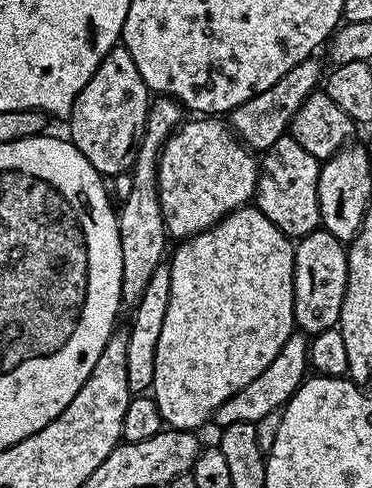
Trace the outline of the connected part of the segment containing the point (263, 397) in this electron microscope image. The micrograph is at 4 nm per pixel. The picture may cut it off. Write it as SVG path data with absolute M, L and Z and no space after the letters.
M293 332L286 340L286 344L282 344L282 348L278 348L278 356L274 356L270 365L262 368L262 372L258 372L258 376L254 376L254 380L250 380L250 384L246 384L246 388L234 392L234 396L230 396L230 400L226 400L218 407L214 415L217 427L257 423L266 416L283 411L284 406L292 399L297 388L306 381L306 375L309 373L309 341L309 335Z

